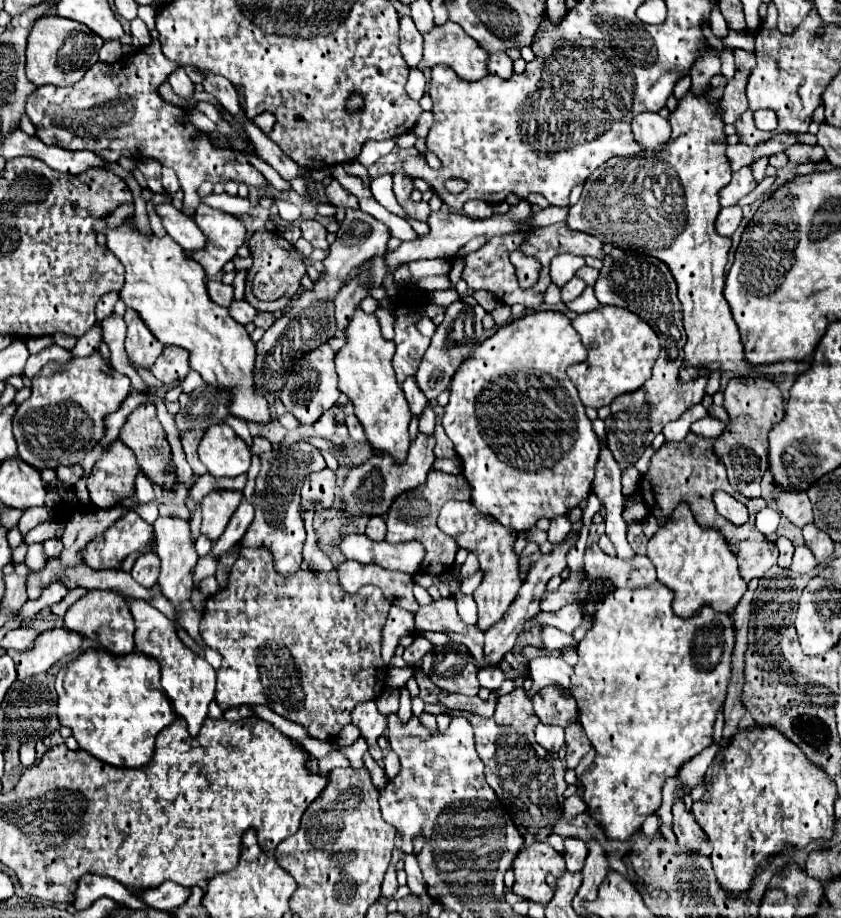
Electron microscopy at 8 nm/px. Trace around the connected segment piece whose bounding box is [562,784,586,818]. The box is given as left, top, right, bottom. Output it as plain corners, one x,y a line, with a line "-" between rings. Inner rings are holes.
578,784
578,792
574,796
570,796
570,798
566,798
566,802
564,802
564,814
562,814
564,818
574,818
574,816
578,816
578,814
582,814
586,810
586,804
582,802
580,792
582,792
582,788

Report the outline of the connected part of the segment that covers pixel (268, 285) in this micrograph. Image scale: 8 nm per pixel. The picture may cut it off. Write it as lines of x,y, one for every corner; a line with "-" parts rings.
262,228
250,236
248,248
252,252
254,264
246,276
246,292
250,288
252,294
262,302
274,302
274,300
282,298
284,294
294,296
302,278
306,276
306,266
302,262
300,252
296,248
292,248
290,242
286,242
280,234
268,232
266,228

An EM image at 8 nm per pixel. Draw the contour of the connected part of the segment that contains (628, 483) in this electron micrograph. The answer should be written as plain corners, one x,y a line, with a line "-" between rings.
630,466
622,472
622,494
624,494
624,498
628,498
636,490
638,482
640,482
640,472
634,466

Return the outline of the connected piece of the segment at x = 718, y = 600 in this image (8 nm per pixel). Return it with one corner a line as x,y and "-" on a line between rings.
680,504
674,516
648,540
648,558
652,560
660,582
674,592
672,610
680,618
692,618
704,606
712,606
716,612
734,612
746,582
738,574
738,564
718,530
704,530
694,518
688,506

